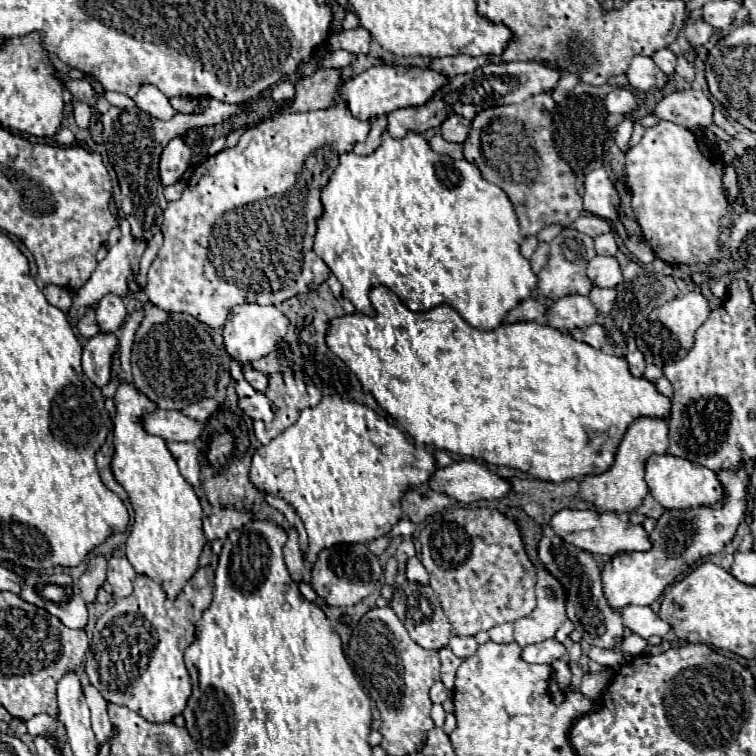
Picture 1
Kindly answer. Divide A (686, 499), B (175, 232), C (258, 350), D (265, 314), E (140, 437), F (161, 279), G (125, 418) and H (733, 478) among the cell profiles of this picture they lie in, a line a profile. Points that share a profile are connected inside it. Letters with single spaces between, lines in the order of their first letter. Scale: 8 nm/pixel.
A
B F
C D
E G
H

